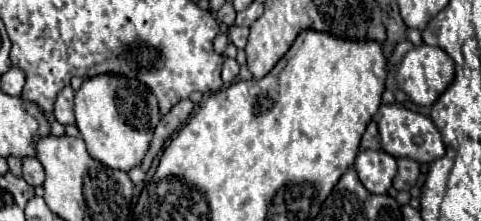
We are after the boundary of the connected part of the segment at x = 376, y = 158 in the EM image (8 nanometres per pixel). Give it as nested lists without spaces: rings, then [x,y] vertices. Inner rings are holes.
[[[362,151],[356,157],[356,173],[370,193],[388,193],[396,175],[396,159],[386,151]]]

